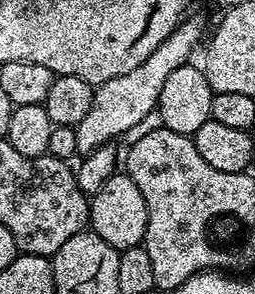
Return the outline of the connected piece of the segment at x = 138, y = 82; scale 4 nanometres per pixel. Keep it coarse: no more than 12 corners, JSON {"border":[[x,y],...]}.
{"border":[[187,17],[146,61],[95,87],[73,128],[80,156],[159,106],[173,69],[204,38]]}

